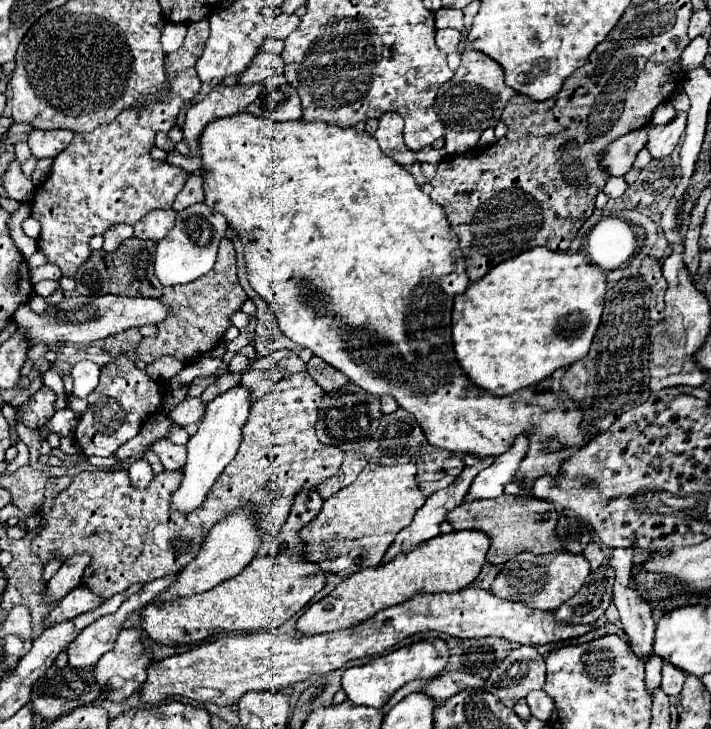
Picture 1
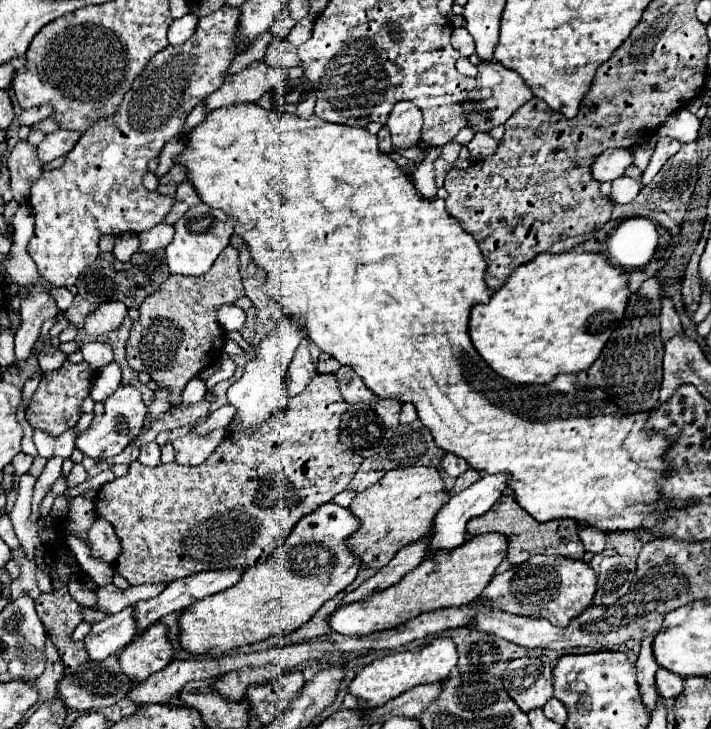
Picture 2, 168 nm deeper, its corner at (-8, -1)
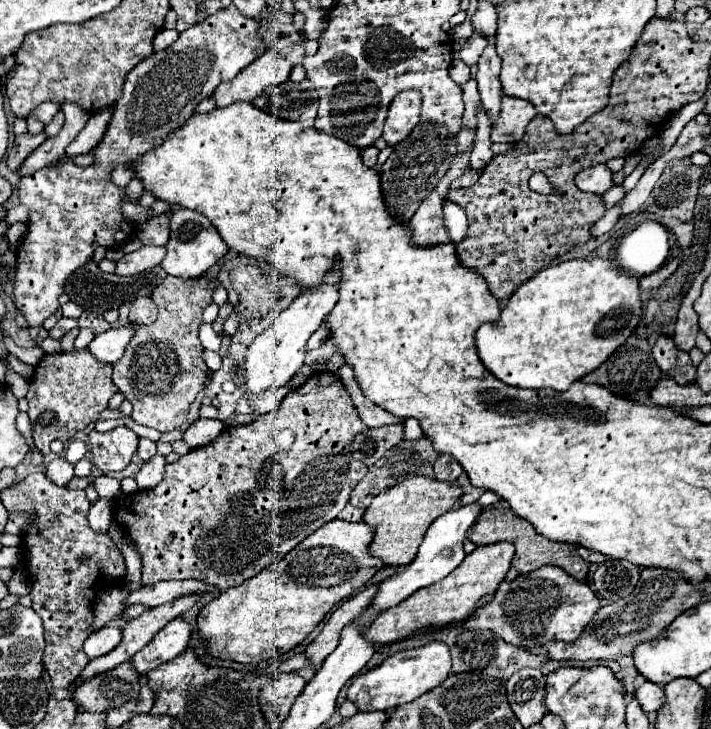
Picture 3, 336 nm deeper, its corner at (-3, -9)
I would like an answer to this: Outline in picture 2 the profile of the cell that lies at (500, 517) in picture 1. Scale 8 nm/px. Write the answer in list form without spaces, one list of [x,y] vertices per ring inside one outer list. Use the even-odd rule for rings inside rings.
[[[503,496],[499,498],[499,502],[495,502],[495,506],[491,506],[491,510],[479,518],[473,518],[471,522],[467,522],[467,532],[471,536],[479,536],[485,532],[499,532],[503,536],[509,538],[509,554],[507,560],[511,564],[521,564],[525,560],[529,560],[535,554],[555,554],[555,556],[565,556],[565,558],[573,558],[573,560],[581,560],[585,554],[585,548],[577,536],[579,526],[571,520],[555,520],[555,522],[535,522],[517,502],[513,496]]]

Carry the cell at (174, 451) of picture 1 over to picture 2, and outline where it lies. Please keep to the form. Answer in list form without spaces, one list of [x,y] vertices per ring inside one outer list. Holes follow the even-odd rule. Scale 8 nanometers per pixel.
[[[225,428],[211,430],[209,434],[203,434],[203,436],[189,432],[189,434],[173,440],[173,448],[177,454],[175,460],[183,466],[201,464],[219,446],[219,442],[223,438],[225,438]]]

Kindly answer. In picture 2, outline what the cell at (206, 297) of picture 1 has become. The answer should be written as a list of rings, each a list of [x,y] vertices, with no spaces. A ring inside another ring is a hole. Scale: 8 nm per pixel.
[[[227,246],[211,270],[203,276],[171,274],[161,288],[151,294],[139,308],[139,320],[133,320],[129,340],[125,344],[127,362],[135,372],[145,372],[155,380],[157,388],[169,392],[169,406],[181,406],[181,392],[187,382],[217,362],[223,348],[223,330],[217,322],[217,306],[233,304],[245,296],[239,276],[239,252]]]

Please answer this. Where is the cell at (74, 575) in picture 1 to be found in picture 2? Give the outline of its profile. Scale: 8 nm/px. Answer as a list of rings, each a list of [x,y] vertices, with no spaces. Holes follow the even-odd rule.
[[[97,518],[95,524],[89,530],[89,542],[91,542],[91,550],[95,554],[95,558],[105,560],[105,562],[115,562],[117,556],[121,554],[121,542],[113,530],[113,526],[103,520]]]

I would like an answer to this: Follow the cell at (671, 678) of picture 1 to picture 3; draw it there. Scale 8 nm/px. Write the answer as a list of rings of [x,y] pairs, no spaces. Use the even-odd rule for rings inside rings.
[[[646,680],[646,682],[634,692],[634,696],[638,698],[638,702],[640,702],[640,706],[644,708],[644,712],[656,712],[656,710],[664,704],[664,698],[666,698],[664,688],[658,686],[658,684],[652,684],[650,680]]]

